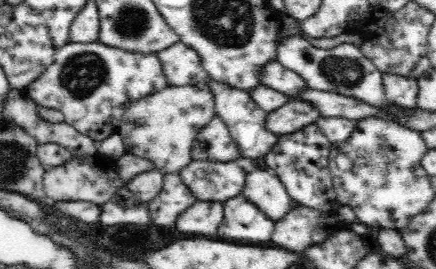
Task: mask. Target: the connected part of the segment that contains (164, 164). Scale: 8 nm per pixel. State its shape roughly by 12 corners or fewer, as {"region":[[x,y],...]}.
{"region":[[207,81],[123,108],[126,153],[178,174],[215,116]]}

